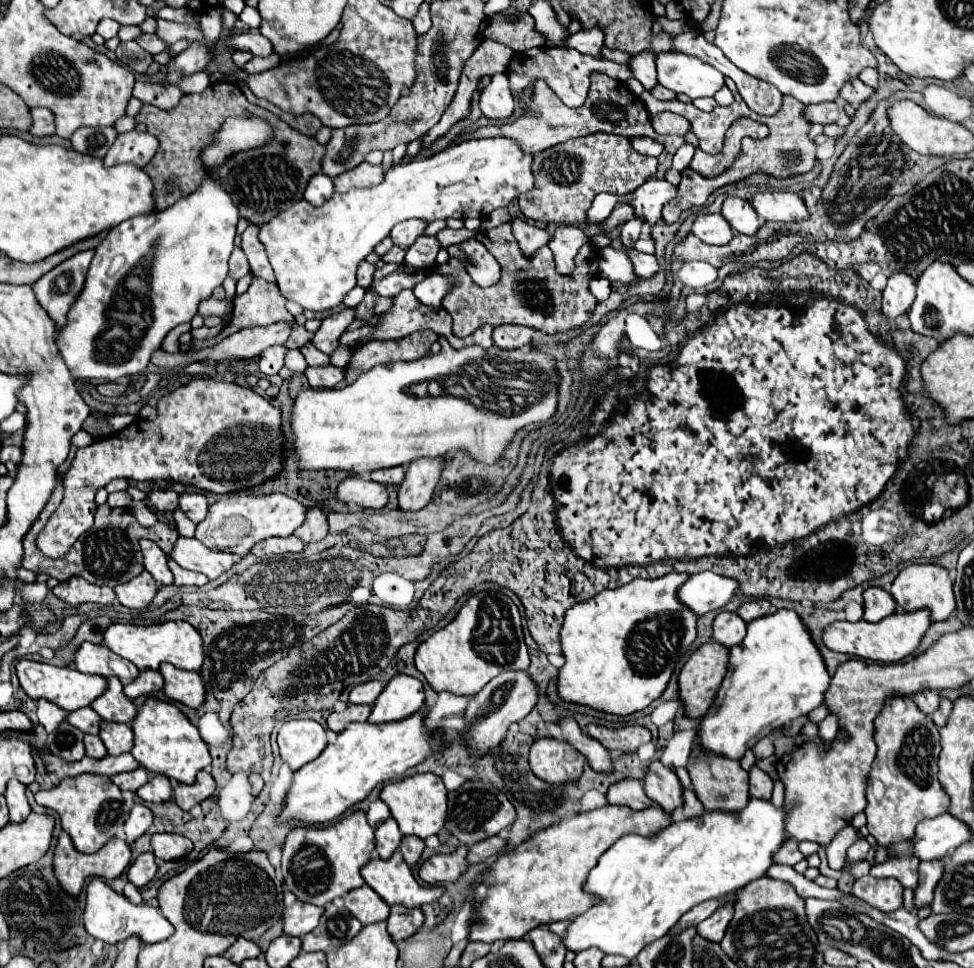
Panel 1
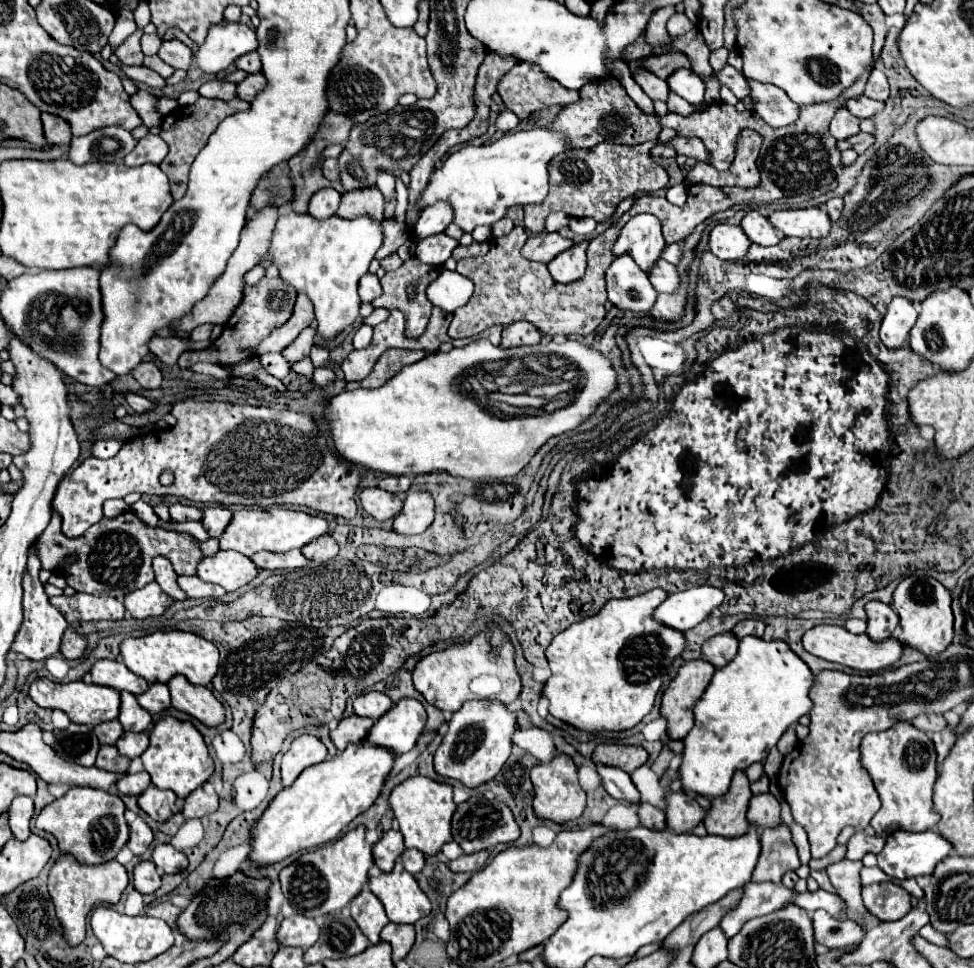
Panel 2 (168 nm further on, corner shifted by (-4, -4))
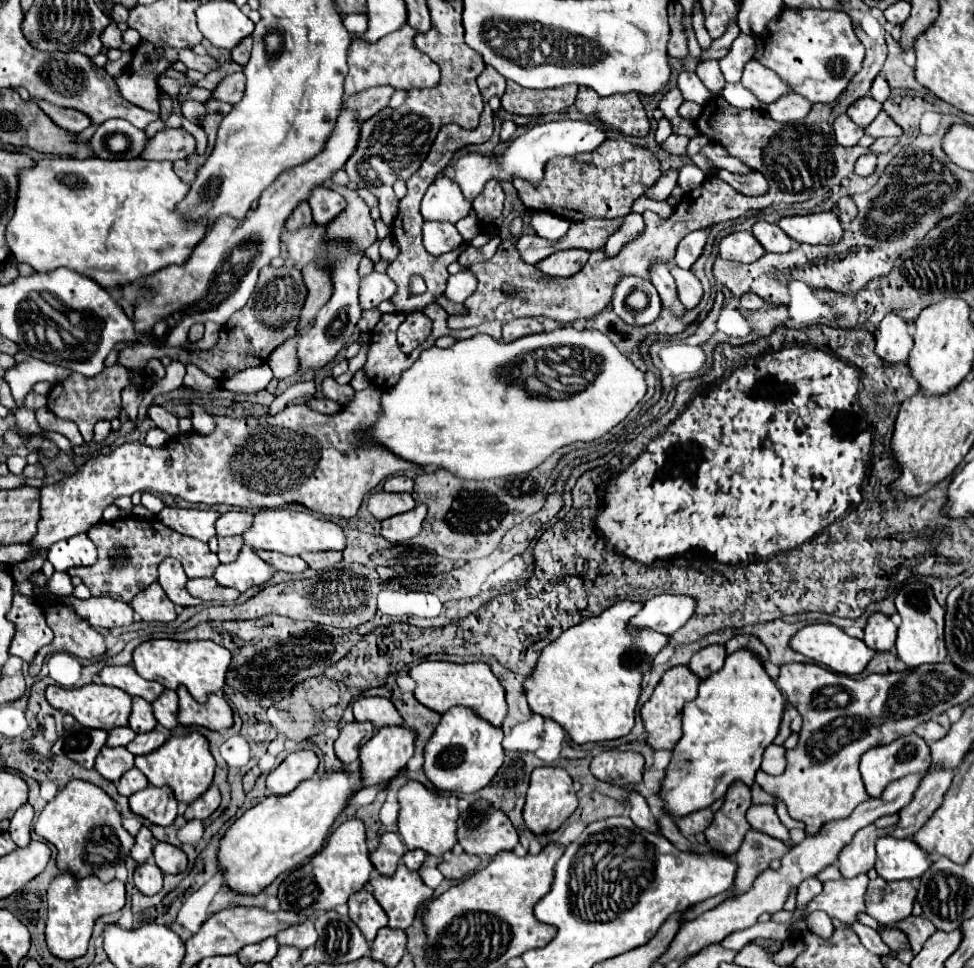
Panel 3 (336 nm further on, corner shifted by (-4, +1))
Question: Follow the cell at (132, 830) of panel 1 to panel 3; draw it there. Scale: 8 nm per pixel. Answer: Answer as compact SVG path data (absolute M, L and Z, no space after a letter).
M140 827L140 831L138 831L138 835L136 835L136 839L134 839L134 847L132 847L132 851L130 851L130 855L132 855L132 859L134 861L138 861L138 863L144 863L150 855L152 855L152 833L150 833L150 829L148 827Z

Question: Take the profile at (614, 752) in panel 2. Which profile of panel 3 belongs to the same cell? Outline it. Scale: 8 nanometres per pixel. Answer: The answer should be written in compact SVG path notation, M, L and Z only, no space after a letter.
M602 751L592 759L590 771L602 781L612 781L626 787L642 779L644 757L636 751Z

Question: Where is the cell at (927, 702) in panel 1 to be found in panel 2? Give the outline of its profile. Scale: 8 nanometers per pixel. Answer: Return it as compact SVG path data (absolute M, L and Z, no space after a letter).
M930 714L930 716L918 716L912 720L912 726L918 726L918 730L924 730L926 734L932 734L932 732L940 732L946 728L946 720L944 716L938 716L938 714Z

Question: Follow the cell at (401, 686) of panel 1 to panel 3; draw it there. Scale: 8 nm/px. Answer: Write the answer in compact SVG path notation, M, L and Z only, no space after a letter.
M406 725L382 727L360 749L364 787L388 783L414 755L416 731Z

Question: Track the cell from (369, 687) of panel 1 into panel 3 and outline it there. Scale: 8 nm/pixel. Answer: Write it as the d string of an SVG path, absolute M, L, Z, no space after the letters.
M360 697L354 703L354 719L370 721L376 729L384 725L402 725L402 717L396 711L394 703L386 697Z

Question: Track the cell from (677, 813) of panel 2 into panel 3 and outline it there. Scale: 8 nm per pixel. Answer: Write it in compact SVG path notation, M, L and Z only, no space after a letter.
M700 809L700 811L688 813L684 817L678 817L676 825L684 837L690 837L690 835L704 831L712 823L712 817L714 817L714 813L710 809Z

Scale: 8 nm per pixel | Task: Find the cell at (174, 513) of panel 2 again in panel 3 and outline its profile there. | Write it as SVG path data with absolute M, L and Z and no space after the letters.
M164 507L158 513L158 519L168 525L170 529L182 533L182 535L190 535L196 537L200 541L208 541L212 535L216 535L214 531L214 521L218 517L218 511L212 509L182 509L182 507Z

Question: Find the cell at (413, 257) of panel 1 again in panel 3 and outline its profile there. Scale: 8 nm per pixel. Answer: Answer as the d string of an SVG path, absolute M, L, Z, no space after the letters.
M430 221L424 225L422 235L424 235L424 247L432 255L448 253L452 249L458 249L464 243L464 239L460 237L460 233L452 223Z

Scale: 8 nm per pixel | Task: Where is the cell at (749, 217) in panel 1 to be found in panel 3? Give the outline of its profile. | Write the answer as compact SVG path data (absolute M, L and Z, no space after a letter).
M758 219L754 223L752 233L762 243L762 247L766 251L772 251L772 253L786 253L786 251L790 251L796 245L778 225L768 223L764 219Z

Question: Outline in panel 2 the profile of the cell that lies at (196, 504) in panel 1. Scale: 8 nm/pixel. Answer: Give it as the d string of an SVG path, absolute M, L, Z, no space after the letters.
M210 506L204 508L204 528L212 538L218 538L220 534L224 534L228 522L232 520L232 510L224 508L224 506Z

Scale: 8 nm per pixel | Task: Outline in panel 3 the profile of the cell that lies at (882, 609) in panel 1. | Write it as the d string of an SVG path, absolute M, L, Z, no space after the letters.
M872 613L864 627L864 643L876 651L890 651L896 641L896 625L884 613Z

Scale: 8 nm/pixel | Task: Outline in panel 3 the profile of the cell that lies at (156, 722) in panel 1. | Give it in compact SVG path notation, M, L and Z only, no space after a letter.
M190 731L188 735L170 737L168 741L164 741L158 749L154 749L148 755L138 755L136 767L148 777L148 781L152 785L156 785L156 787L168 785L174 791L178 801L192 803L194 799L198 799L210 787L216 761L212 757L210 749L208 749L206 737L198 731Z

